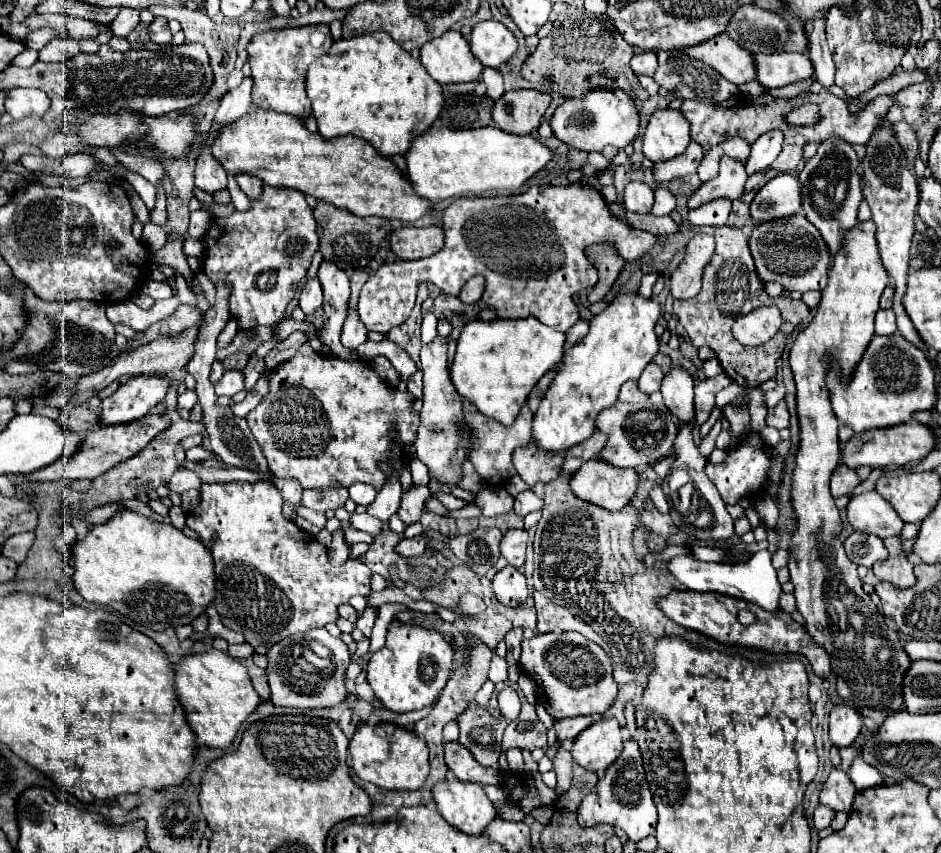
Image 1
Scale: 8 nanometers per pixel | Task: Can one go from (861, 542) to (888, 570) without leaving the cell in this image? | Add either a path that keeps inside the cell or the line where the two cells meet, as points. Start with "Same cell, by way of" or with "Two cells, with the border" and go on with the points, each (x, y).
Two cells, with the border (871, 569), (877, 562), (885, 561), (888, 558), (888, 550), (885, 548), (883, 539)

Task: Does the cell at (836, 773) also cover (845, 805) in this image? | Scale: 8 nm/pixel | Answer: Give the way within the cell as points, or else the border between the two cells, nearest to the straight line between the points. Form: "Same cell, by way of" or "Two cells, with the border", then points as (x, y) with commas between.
Same cell, by way of (843, 788), (846, 804)

